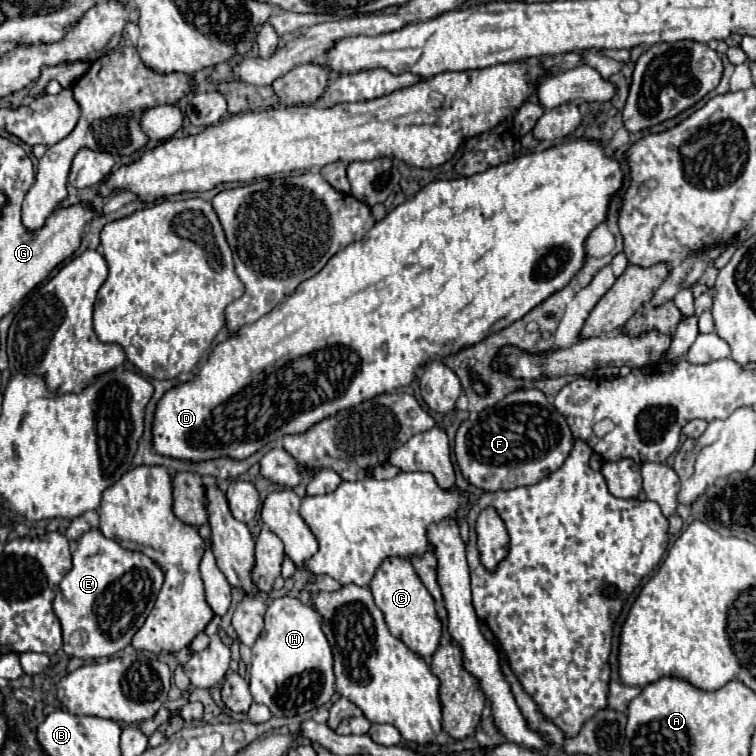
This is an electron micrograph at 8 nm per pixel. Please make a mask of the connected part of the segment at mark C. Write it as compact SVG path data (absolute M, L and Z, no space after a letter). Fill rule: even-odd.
M408 558L384 560L370 582L370 592L374 596L376 606L382 610L392 636L400 638L418 656L430 658L438 648L438 640L442 634L442 622L436 614L434 598L426 590L426 586L418 578L418 574L414 572L412 562Z

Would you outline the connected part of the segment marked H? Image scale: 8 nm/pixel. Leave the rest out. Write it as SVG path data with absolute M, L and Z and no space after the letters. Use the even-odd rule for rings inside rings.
M292 596L276 598L268 604L266 626L252 646L250 692L258 704L266 704L272 716L296 716L326 704L334 686L332 648L322 632L322 620L316 608ZM326 688L326 700L324 700Z

